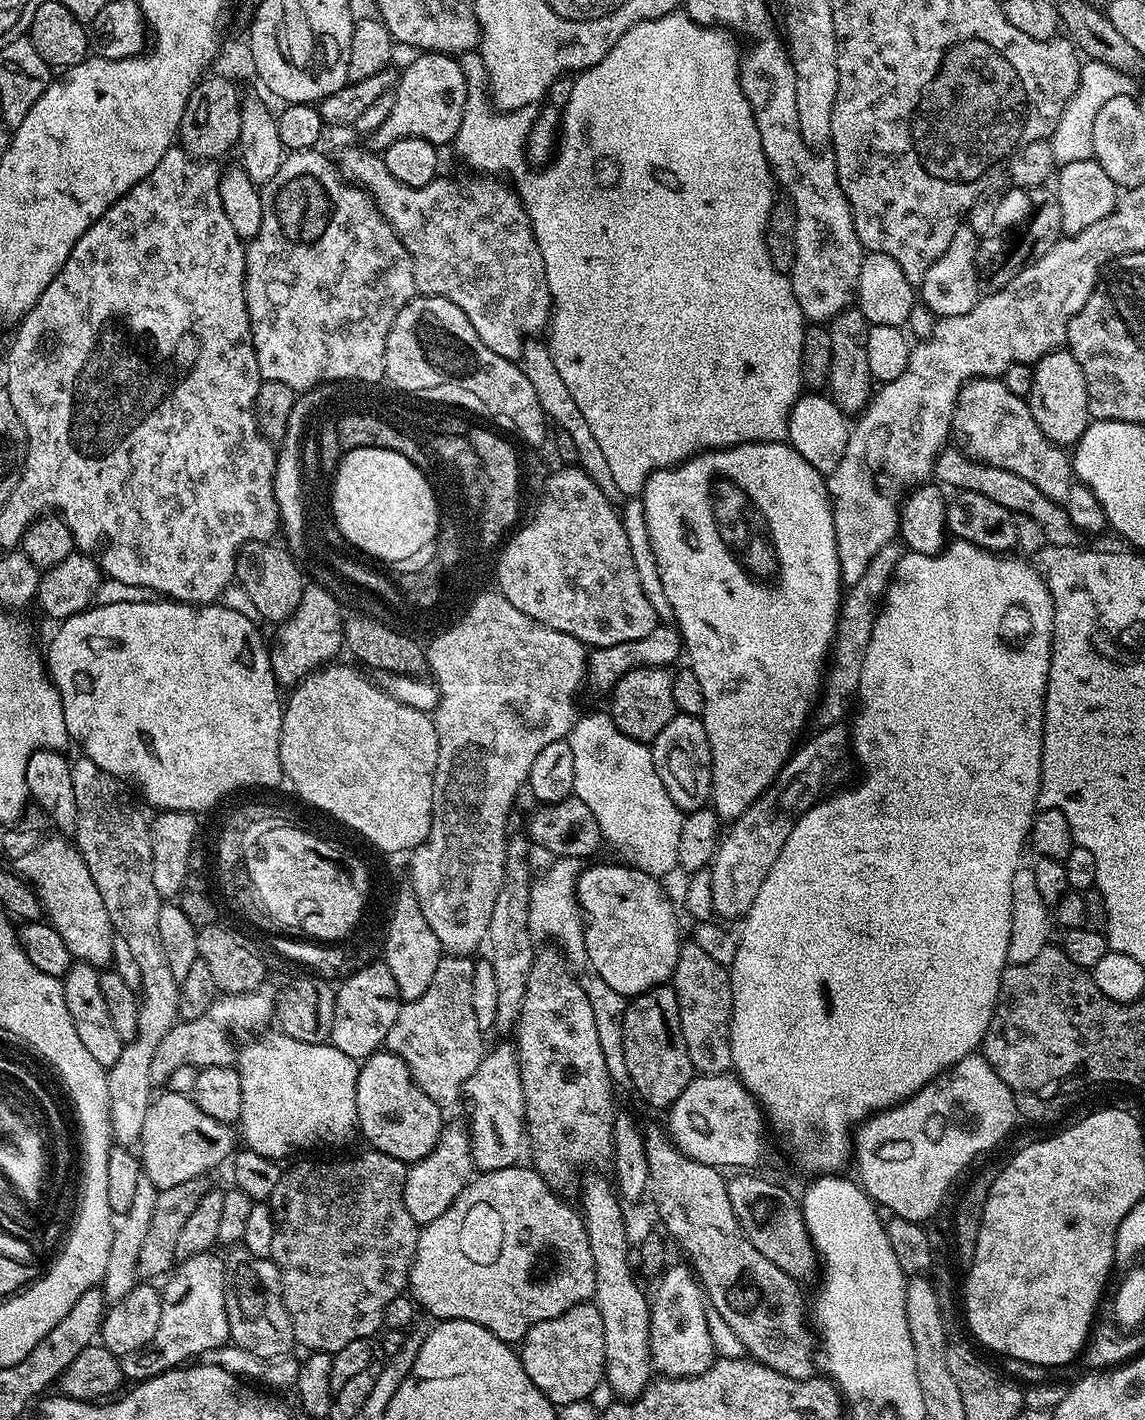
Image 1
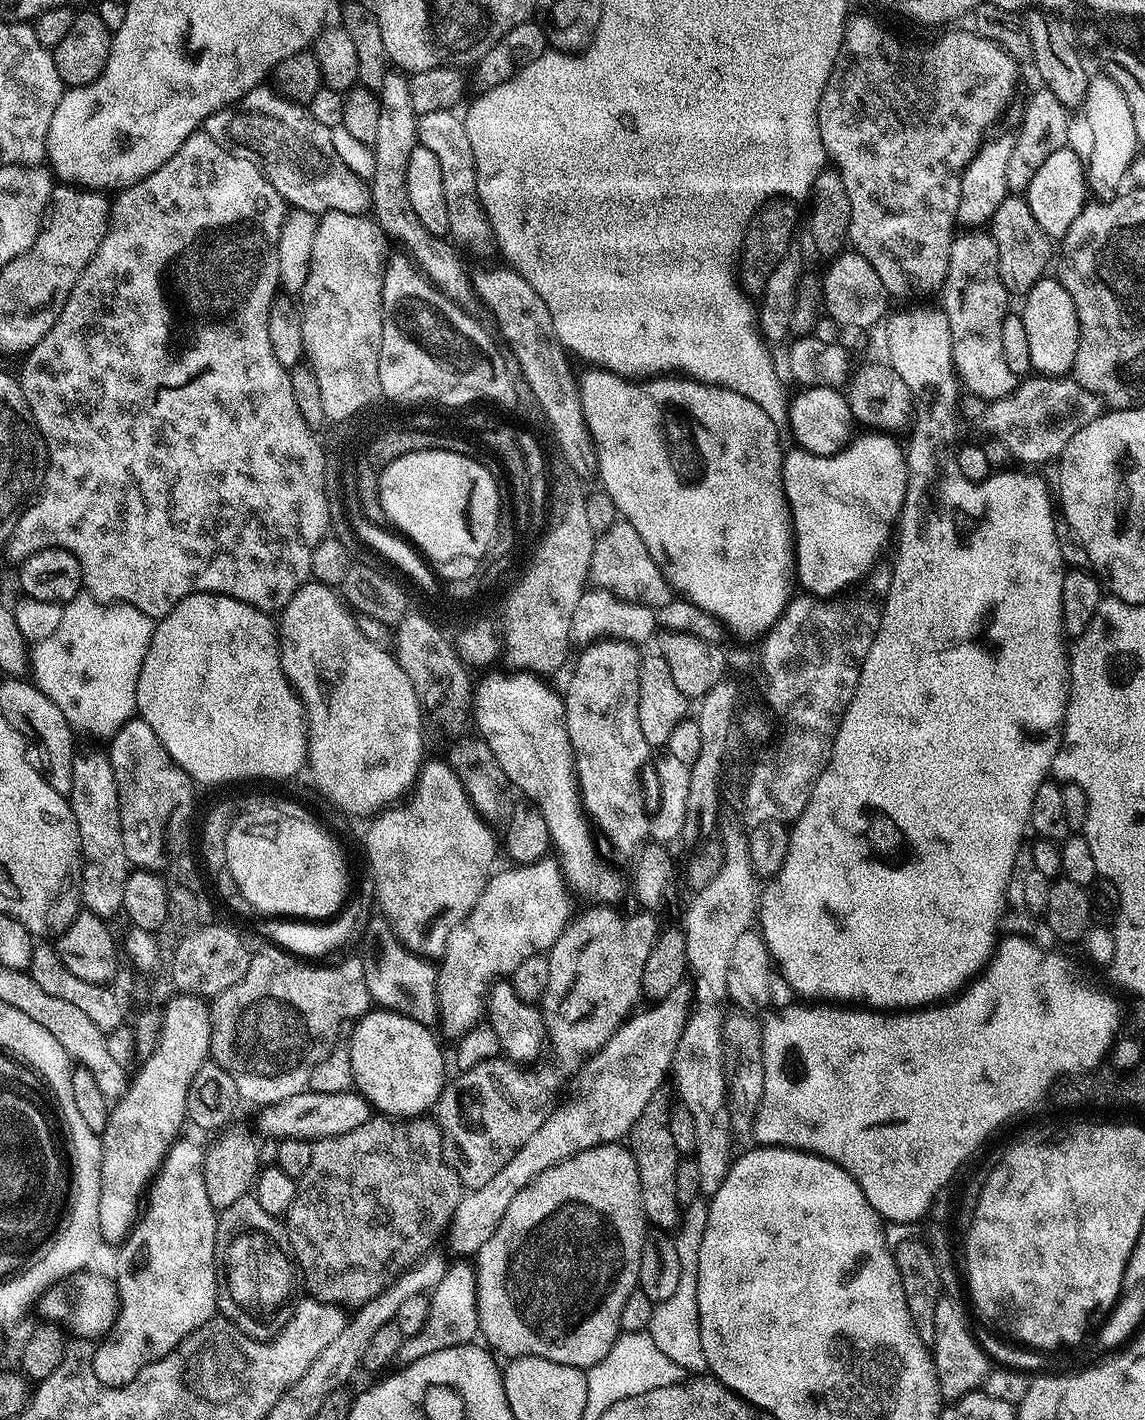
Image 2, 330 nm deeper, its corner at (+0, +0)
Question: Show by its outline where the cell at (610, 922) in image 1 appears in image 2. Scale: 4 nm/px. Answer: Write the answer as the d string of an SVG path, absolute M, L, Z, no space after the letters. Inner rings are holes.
M513 673L512 676L488 676L474 688L474 728L482 732L485 744L491 744L494 758L500 760L502 770L516 785L517 793L528 802L538 802L542 818L550 826L552 848L558 857L560 871L564 874L567 887L573 893L581 892L584 896L608 896L612 892L612 883L616 876L610 869L604 868L600 856L596 853L596 844L588 840L587 815L582 814L580 785L574 775L574 761L568 731L564 728L564 698L552 688L547 688L545 681L531 673Z

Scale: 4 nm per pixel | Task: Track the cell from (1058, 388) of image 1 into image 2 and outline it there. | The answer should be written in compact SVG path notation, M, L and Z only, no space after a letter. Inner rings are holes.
M1041 278L1023 297L1022 315L1026 326L1026 335L1030 342L1030 362L1039 375L1064 378L1075 369L1078 342L1080 341L1080 323L1059 279Z

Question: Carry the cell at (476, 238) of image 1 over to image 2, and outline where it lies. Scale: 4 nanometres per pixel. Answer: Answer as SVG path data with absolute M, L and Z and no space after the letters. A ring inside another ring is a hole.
M261 86L250 90L235 104L213 114L202 128L210 138L214 138L214 142L218 142L218 146L222 146L222 150L234 158L250 162L253 168L259 170L292 208L317 214L345 212L355 216L365 215L371 209L372 189L369 181L350 170L338 156L332 141L332 129L317 122L305 105L292 103L271 87Z

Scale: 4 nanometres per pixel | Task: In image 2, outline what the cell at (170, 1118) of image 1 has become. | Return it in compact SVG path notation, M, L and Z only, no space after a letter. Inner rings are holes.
M305 1090L290 1098L282 1098L282 1102L263 1105L260 1112L260 1132L264 1138L273 1141L306 1140L315 1142L322 1138L330 1138L338 1134L346 1134L362 1122L372 1119L374 1112L367 1100L355 1090L338 1094L318 1094Z

